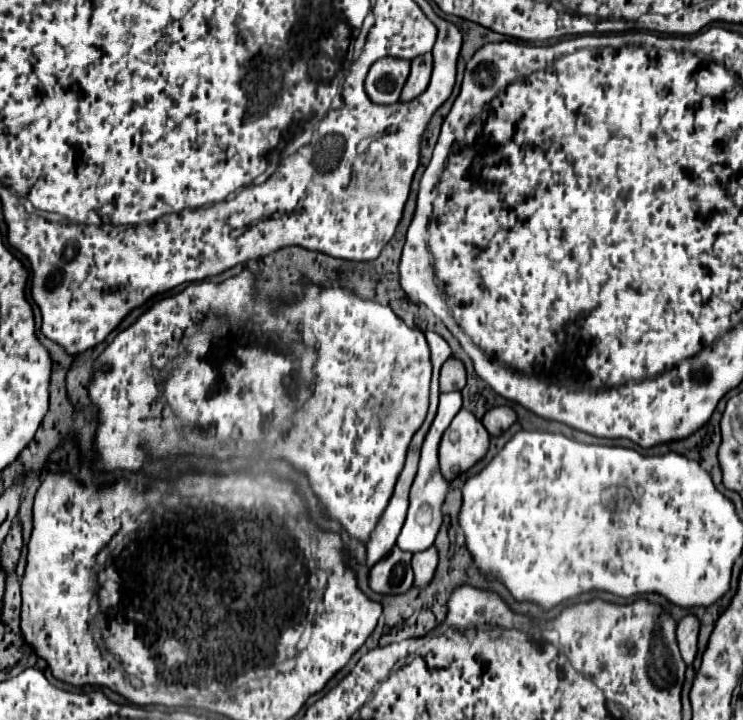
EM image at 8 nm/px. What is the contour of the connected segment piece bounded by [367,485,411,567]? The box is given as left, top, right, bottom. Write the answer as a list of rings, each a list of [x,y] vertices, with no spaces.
[[[411,485],[395,487],[395,493],[393,493],[387,509],[383,511],[375,529],[371,531],[371,537],[367,543],[367,565],[369,567],[373,567],[379,559],[383,559],[395,545],[399,531],[405,523],[407,507],[409,507],[409,487]]]

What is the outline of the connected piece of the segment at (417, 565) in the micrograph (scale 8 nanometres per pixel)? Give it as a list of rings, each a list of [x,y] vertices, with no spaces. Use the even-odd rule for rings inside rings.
[[[429,547],[421,553],[415,553],[411,567],[415,571],[415,585],[425,587],[425,583],[429,583],[429,579],[433,579],[433,571],[437,569],[437,549]]]

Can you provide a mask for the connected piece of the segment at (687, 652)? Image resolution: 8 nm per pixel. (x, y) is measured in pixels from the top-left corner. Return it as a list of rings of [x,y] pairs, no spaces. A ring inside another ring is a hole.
[[[685,615],[677,625],[677,643],[687,665],[693,663],[697,653],[697,633],[699,633],[699,619],[695,615]]]

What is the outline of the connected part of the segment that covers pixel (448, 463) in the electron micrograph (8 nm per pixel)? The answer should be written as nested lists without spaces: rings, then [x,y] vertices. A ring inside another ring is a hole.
[[[461,409],[447,431],[443,433],[439,447],[441,473],[451,481],[457,475],[469,471],[489,451],[489,433],[473,413]]]

